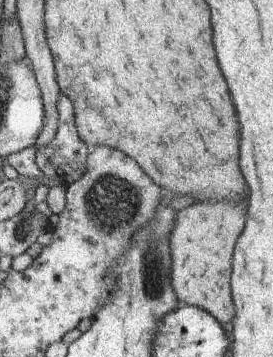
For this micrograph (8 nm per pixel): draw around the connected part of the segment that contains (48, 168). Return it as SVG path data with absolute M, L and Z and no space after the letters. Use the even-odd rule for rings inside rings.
M60 94L57 102L57 112L56 135L50 140L50 144L37 149L36 165L50 179L58 178L64 186L68 186L76 182L86 172L89 151L86 144L79 138L75 124L74 108L70 98Z

